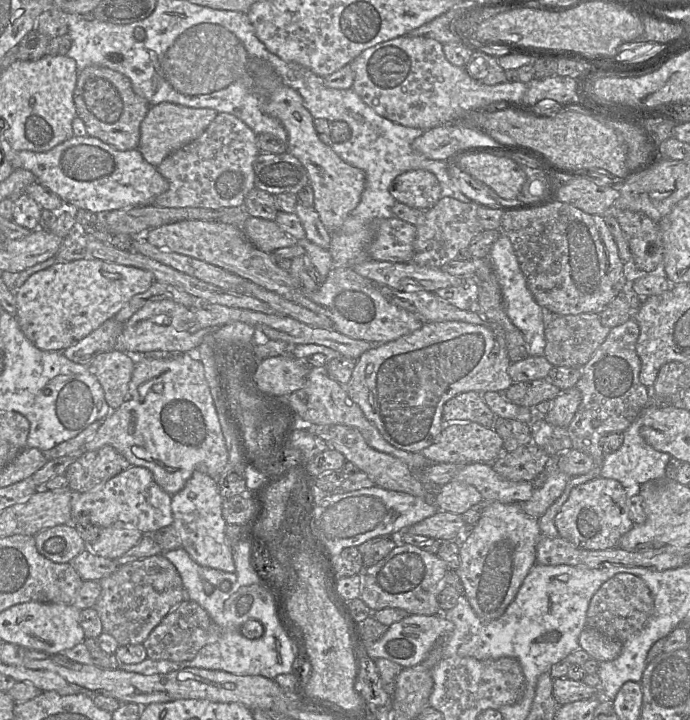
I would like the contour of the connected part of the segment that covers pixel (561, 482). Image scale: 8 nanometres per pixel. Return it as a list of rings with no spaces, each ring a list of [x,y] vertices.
[[[551,456],[544,470],[534,479],[533,493],[528,501],[521,503],[523,511],[540,518],[562,495],[570,476],[557,468],[557,456]]]

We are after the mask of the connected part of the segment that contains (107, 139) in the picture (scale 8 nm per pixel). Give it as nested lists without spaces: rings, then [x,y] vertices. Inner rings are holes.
[[[88,66],[78,73],[74,103],[76,116],[84,122],[88,136],[98,138],[117,150],[126,151],[138,148],[141,123],[147,115],[150,104],[134,91],[128,77],[104,66]]]

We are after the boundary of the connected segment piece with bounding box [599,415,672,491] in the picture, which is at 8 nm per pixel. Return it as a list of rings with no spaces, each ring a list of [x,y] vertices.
[[[640,415],[622,433],[624,440],[621,447],[604,457],[604,464],[599,477],[619,481],[629,491],[638,491],[639,487],[649,480],[666,477],[665,469],[672,457],[670,454],[657,451],[650,446],[640,434]]]

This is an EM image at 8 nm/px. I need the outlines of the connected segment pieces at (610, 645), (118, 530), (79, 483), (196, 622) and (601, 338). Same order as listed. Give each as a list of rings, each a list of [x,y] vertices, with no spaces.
[[[585,627],[579,635],[580,648],[598,662],[616,659],[623,647],[623,642],[603,635],[597,630]]]
[[[120,524],[100,529],[97,539],[88,544],[92,553],[109,559],[117,559],[134,547],[143,533],[134,527]]]
[[[110,445],[84,451],[69,465],[64,476],[74,493],[88,492],[130,466],[126,458]]]
[[[186,598],[161,620],[142,645],[149,659],[182,662],[191,660],[204,646],[218,641],[222,636],[223,629],[209,614],[196,602]]]
[[[581,313],[578,315],[550,315],[545,328],[543,356],[553,366],[583,367],[596,349],[605,341],[610,328],[601,324],[599,314]]]

